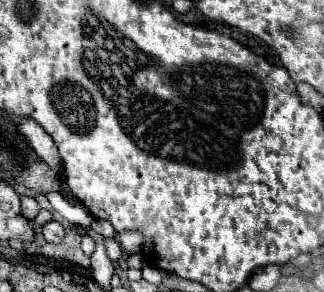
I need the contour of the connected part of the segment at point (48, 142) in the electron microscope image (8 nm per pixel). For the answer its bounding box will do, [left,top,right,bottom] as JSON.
[17,116,63,172]

